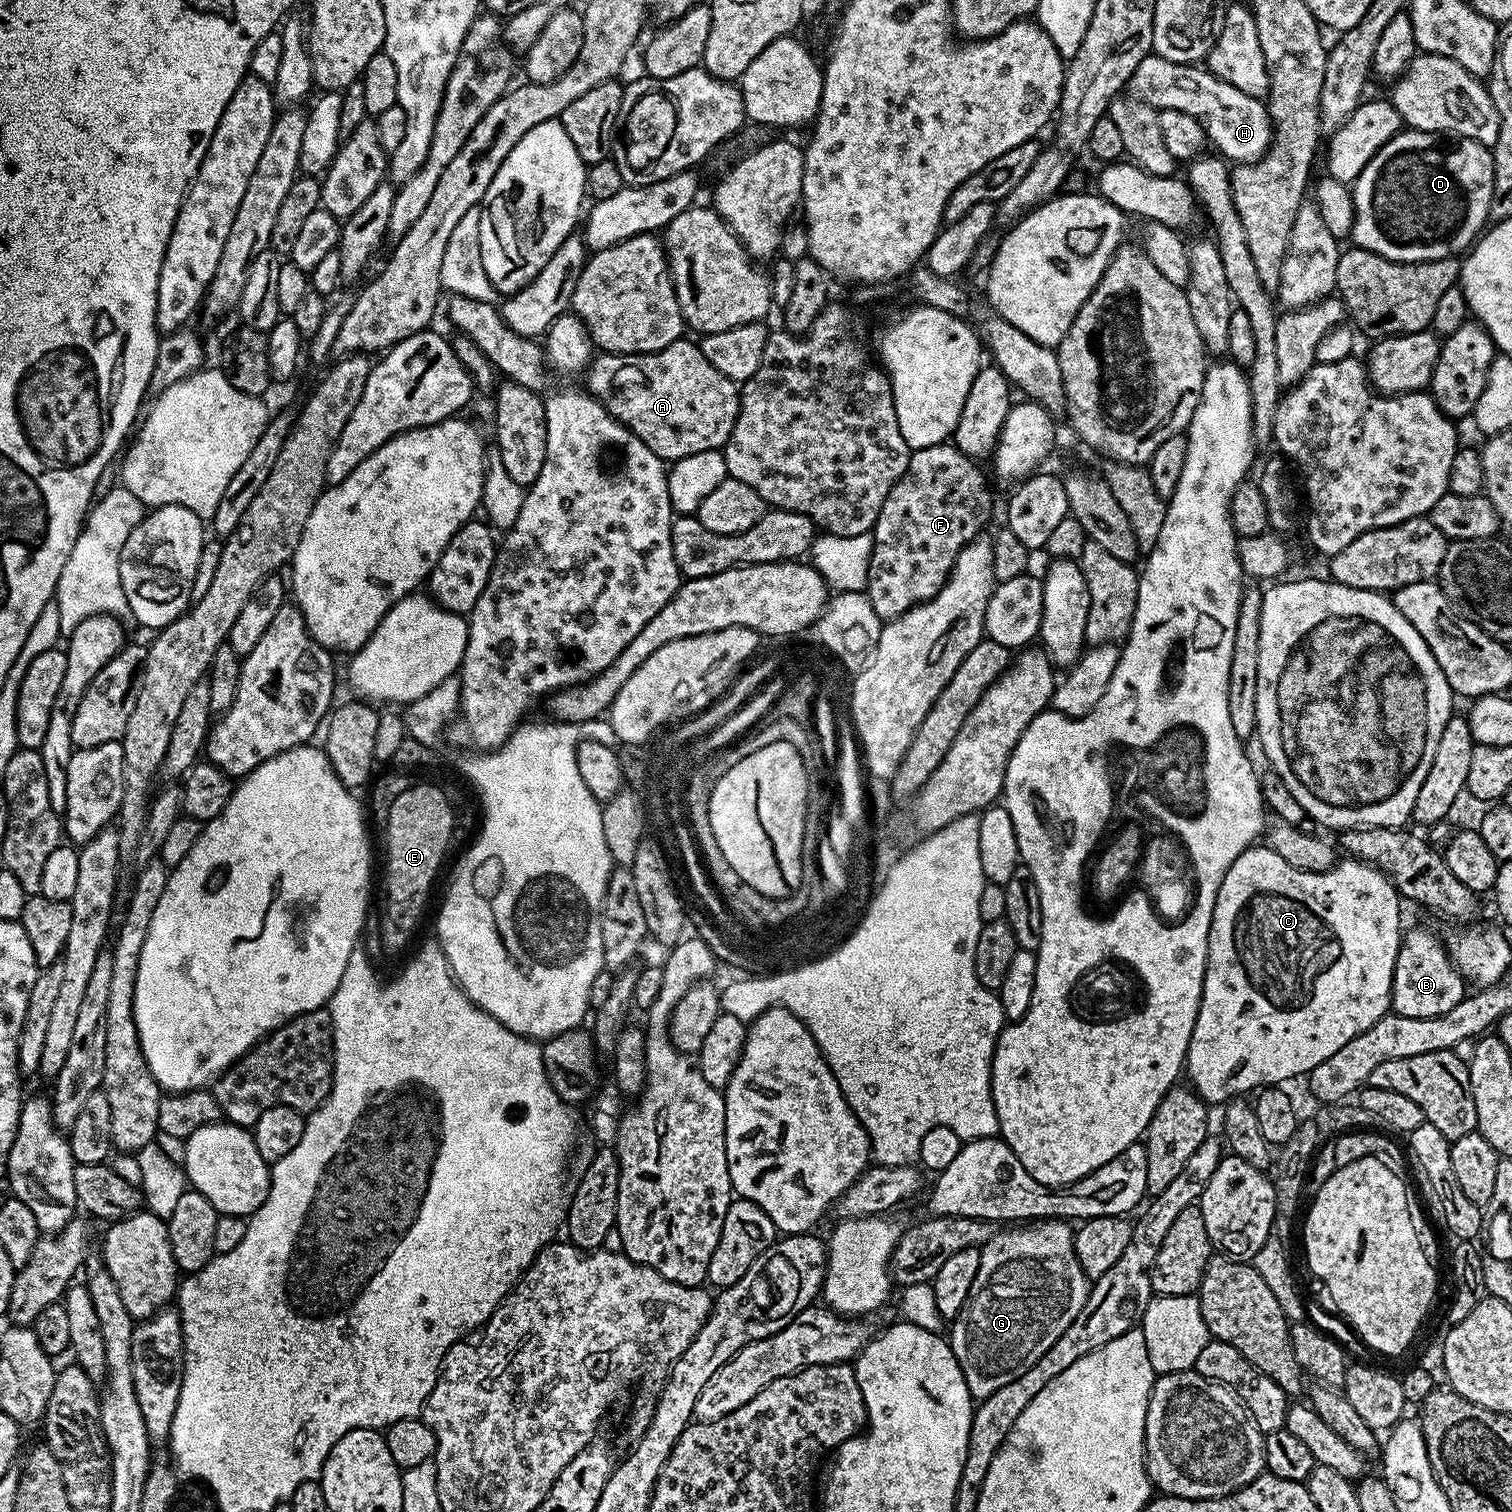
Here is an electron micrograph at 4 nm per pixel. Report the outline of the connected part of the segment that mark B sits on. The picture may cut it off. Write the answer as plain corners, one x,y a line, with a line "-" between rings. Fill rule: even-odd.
1412,928
1403,933
1392,975
1391,1011
1406,1018
1434,1018
1454,1010
1466,995
1466,981
1461,976
1447,947
1432,932

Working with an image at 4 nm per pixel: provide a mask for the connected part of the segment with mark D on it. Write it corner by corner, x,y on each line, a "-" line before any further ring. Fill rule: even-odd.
1401,130
1374,154
1374,158
1370,158
1370,162
1366,162
1362,174
1358,174
1351,185
1354,198
1351,243
1403,264
1456,256
1485,231
1490,220
1493,186
1492,154
1485,145
1465,136
1449,138
1439,132

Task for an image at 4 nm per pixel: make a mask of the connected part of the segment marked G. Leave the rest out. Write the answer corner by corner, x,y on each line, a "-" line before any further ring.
1063,1219
1045,1220
1031,1226
1008,1226
998,1230
980,1248
978,1274
974,1274
974,1286
970,1286
970,1294
966,1294
966,1302
962,1310
951,1321
952,1336
950,1343
952,1353
966,1378
966,1386
970,1390
973,1401
985,1400
994,1390
1006,1386
1006,1382
1014,1382
1062,1334
1066,1334
1066,1326
1078,1318
1082,1306
1088,1301
1090,1281
1088,1275
1076,1257
1076,1241
1074,1228

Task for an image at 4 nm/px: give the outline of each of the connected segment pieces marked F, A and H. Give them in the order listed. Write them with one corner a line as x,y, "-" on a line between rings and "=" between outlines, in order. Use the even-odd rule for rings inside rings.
952,442
917,448
909,455
902,478
898,478
890,494
886,494
886,502
882,502
872,541
866,593
882,622
898,618
906,614
906,610
934,598
948,581
960,552
985,531
984,523
992,512
992,492
980,467
=
688,338
678,339
657,352
635,352
629,356
614,352
597,355
586,369
587,376
586,388
592,397
618,423
625,424
635,436
642,438
642,442
646,442
646,446
650,446
650,450
665,462
675,462
702,450
723,449
740,413
737,381
726,378
722,370
714,370
706,354
702,354
699,343
691,344
=
1149,54
1138,62
1138,70
1134,70
1130,81
1130,92
1159,112
1182,110
1194,117
1202,124
1211,145
1213,142
1216,150
1233,163
1260,160
1272,143
1274,129
1267,105
1257,96
1240,92
1238,86
1218,78
1207,67
1170,62
1170,58

